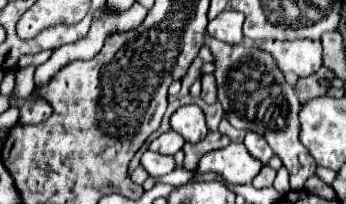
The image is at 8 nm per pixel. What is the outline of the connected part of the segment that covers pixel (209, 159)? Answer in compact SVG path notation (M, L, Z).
M229 144L205 154L197 172L217 172L227 182L249 184L261 170L261 162L249 154L245 144Z

